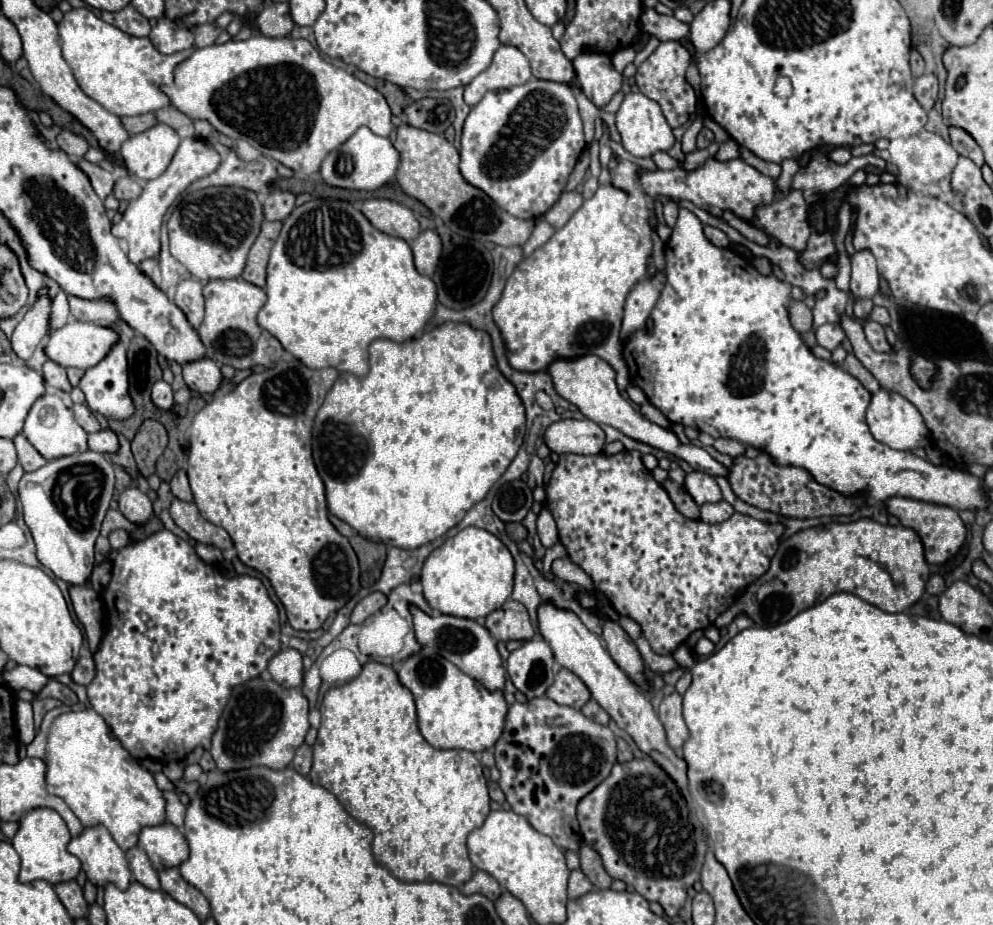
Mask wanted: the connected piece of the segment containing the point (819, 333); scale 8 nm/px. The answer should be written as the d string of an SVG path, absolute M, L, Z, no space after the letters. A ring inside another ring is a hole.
M823 324L815 330L815 338L817 338L817 344L827 348L827 350L835 350L843 338L845 338L845 332L841 330L839 324Z

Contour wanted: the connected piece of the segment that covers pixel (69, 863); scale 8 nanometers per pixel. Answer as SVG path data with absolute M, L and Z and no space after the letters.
M33 808L25 812L19 820L19 830L13 836L11 844L17 850L21 858L21 882L33 882L33 880L47 880L49 884L67 882L73 880L79 870L81 862L67 852L67 844L71 840L71 834L67 832L67 824L63 824L63 818L51 810L51 808Z

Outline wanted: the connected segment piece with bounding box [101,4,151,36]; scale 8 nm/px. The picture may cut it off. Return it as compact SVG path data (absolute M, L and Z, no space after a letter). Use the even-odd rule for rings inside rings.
M131 4L119 12L101 12L101 18L131 36L149 36L149 30L151 30L149 20L141 16Z

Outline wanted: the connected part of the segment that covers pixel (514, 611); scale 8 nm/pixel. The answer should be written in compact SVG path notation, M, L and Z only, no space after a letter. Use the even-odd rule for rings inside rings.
M507 600L499 610L491 612L485 618L485 628L503 642L509 640L531 640L535 636L535 628L527 614L527 608L515 600Z

